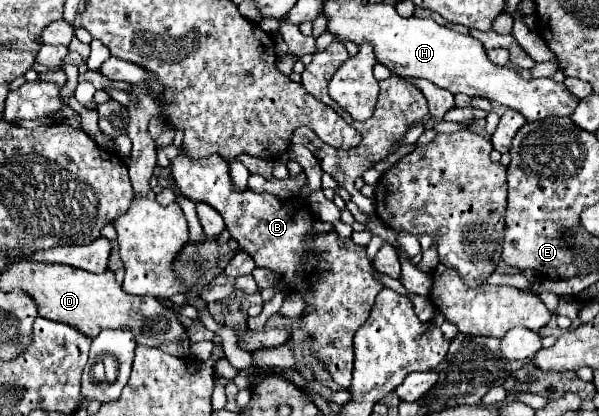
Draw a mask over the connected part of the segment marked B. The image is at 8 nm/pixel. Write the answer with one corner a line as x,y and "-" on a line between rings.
178,155
172,161
172,177
176,181
176,187
188,199
204,201
222,215
230,237
236,239
240,249
246,251
256,261
256,267
266,267
270,271
278,271
282,275
282,281
288,285
288,289
298,291
304,297
306,307
314,309
314,311
304,313
304,317
300,321
300,329
310,335
310,339
312,339
310,351
316,357
316,361
320,365
324,365
324,369
330,373
330,377
340,387
348,389
350,381
352,381
352,365
354,365
354,349
352,349
354,331
368,319
374,299
380,293
380,289
384,287
380,283
380,279
376,277
376,269
374,269
372,261
366,255
366,247
356,245
352,239
340,241
336,231
314,235
312,225
314,225
316,217
304,199
296,199
296,197
280,199
276,195
254,193
250,189
244,189
244,193
240,193
240,189
236,189
232,185
232,177
228,177
228,161
224,161
220,155
210,155
210,157
198,159
198,161
194,161
186,155

